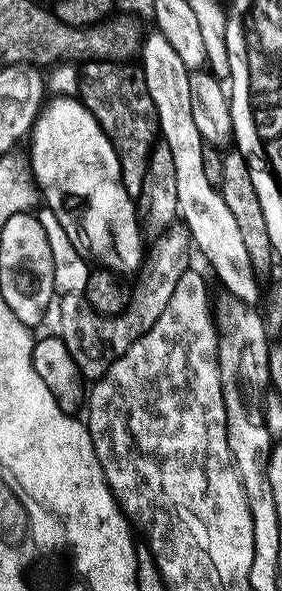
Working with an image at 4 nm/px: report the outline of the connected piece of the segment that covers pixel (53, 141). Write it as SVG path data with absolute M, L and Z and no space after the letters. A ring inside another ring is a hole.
M57 97L57 107L49 111L49 123L45 119L36 119L35 131L45 131L45 135L35 135L37 145L37 166L31 169L36 186L45 195L52 196L55 188L64 185L67 177L73 177L76 171L87 169L111 169L111 159L107 159L106 151L109 139L101 132L93 114L85 108L85 104L73 97ZM81 142L69 155L73 143Z

